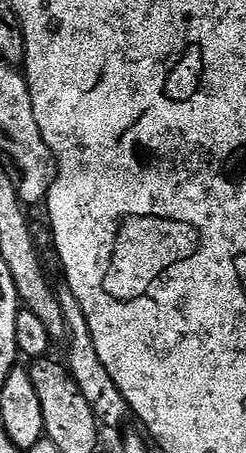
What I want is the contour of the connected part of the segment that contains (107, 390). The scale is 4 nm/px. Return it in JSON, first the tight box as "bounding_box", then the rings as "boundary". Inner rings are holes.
{"bounding_box":[56,280,130,429],"boundary":[[[65,280],[56,285],[56,294],[58,303],[61,304],[61,310],[64,313],[68,331],[69,360],[67,359],[67,367],[74,379],[77,380],[82,395],[85,396],[85,400],[93,409],[93,414],[100,425],[106,429],[107,427],[115,428],[121,425],[126,418],[129,418],[130,410],[127,401],[121,394],[121,390],[117,388],[117,384],[113,383],[113,378],[106,371],[103,363],[101,363],[101,358],[97,355],[97,350],[93,345],[88,321],[85,320],[85,312],[82,311],[81,304],[78,303],[77,298],[73,295],[73,290],[69,288]]]}

